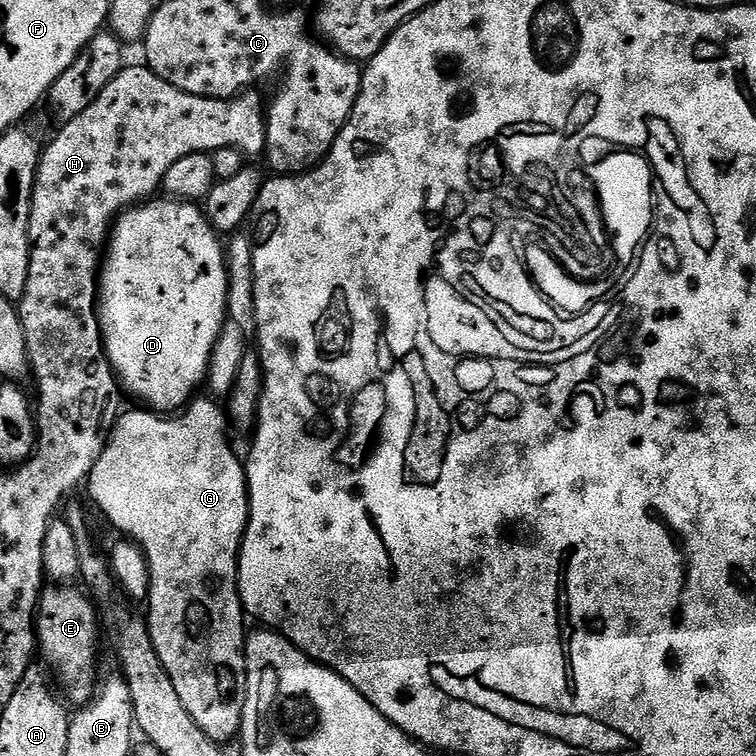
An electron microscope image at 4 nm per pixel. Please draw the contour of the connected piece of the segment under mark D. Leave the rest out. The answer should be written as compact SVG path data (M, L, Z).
M152 198L147 202L141 202L123 212L120 213L116 218L116 223L112 225L112 231L110 233L110 243L106 248L106 255L102 260L102 267L98 273L98 315L100 317L100 334L104 338L104 353L108 356L109 363L112 364L112 371L116 375L119 387L123 389L125 393L129 392L132 396L137 396L140 400L145 400L146 403L152 404L148 405L151 411L156 414L172 414L177 410L183 409L185 405L193 399L195 390L199 384L203 385L205 383L208 374L208 359L212 356L212 348L216 344L216 339L220 337L220 332L224 329L226 323L226 313L228 311L228 262L226 259L226 248L222 243L220 245L221 237L212 228L212 223L208 221L207 216L204 215L203 211L195 203L192 202L181 202L179 199L173 198Z

